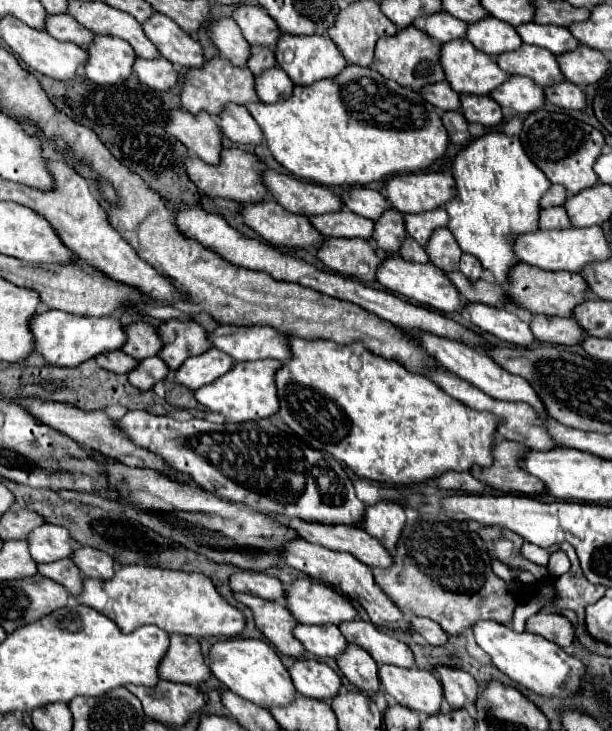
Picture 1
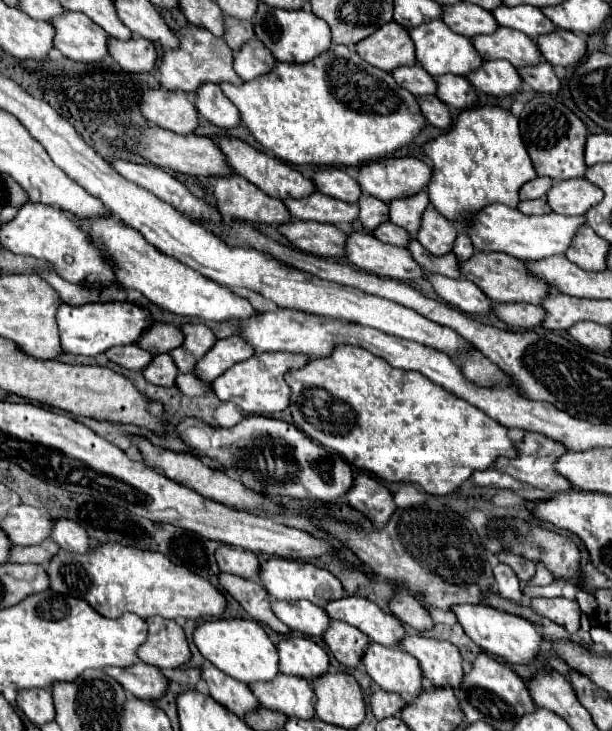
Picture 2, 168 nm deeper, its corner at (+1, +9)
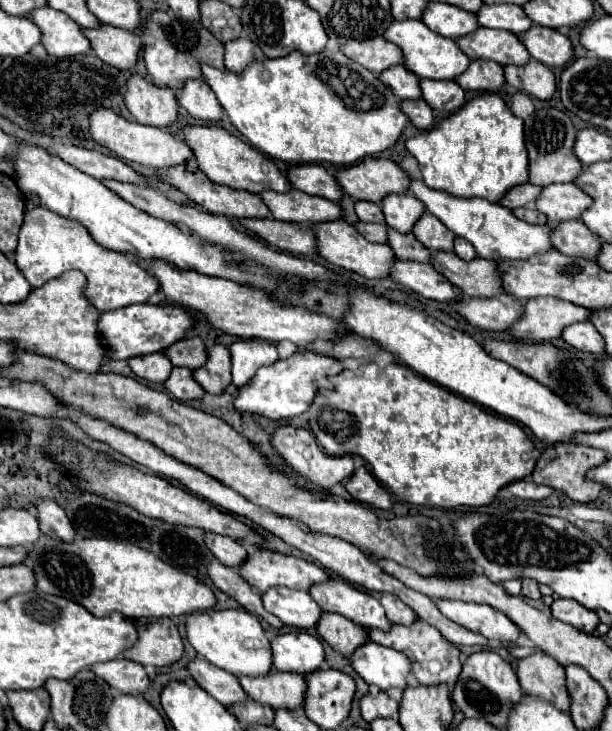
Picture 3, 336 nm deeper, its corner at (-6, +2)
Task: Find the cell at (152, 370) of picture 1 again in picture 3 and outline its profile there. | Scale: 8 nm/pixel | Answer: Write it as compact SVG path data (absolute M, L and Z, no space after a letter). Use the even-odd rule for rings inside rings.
M172 368L172 374L164 382L164 386L180 402L202 398L202 394L204 394L202 386L196 380L192 380L192 370L190 368Z

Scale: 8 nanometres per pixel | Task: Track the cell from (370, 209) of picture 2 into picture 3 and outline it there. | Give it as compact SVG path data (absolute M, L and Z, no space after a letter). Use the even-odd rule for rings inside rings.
M356 202L356 214L358 214L358 218L360 220L364 220L364 222L384 222L384 212L382 212L382 208L378 206L378 204L374 204L374 202Z

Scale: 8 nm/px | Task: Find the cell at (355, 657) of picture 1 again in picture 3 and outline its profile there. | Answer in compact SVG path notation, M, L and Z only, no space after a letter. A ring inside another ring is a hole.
M330 612L322 614L316 630L336 652L340 652L346 658L352 656L368 640L366 628L344 620L344 616L332 616Z

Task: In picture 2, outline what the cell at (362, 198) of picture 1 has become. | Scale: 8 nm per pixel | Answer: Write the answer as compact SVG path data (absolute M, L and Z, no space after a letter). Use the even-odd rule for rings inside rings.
M333 167L333 169L317 169L311 175L311 181L317 191L323 195L341 199L345 203L355 203L361 195L361 189L353 177L349 177L345 171Z

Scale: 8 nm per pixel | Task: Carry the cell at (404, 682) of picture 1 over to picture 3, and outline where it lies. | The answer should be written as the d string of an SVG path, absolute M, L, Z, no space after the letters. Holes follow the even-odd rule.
M372 640L354 652L350 662L366 684L374 684L384 692L390 688L404 690L406 676L412 672L412 660L408 656L392 648L384 648Z

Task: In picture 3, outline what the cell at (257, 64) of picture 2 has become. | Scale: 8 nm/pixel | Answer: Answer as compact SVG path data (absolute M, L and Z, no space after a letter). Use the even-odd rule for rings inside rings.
M248 38L228 42L228 44L224 44L224 48L226 48L226 54L224 54L226 56L226 68L230 72L236 72L236 74L242 74L254 62L266 60L264 52Z

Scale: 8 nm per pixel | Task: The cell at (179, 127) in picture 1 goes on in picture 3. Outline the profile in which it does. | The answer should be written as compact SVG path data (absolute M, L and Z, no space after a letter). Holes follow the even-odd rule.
M134 74L128 80L124 102L136 122L156 128L170 128L180 120L180 104L172 88L158 88Z

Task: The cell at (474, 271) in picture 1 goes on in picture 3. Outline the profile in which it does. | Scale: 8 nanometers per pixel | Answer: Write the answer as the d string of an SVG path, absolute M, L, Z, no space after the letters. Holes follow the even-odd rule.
M456 238L456 242L454 242L454 252L456 252L462 260L474 260L474 258L476 258L476 250L474 250L472 244L468 244L468 240L464 240L464 238Z

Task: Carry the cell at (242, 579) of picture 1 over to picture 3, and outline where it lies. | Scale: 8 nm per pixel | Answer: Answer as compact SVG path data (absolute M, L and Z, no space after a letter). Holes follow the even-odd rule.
M206 534L206 546L210 548L210 552L228 568L240 570L242 564L248 558L248 552L244 546L240 546L238 542L232 542L226 536L214 536L214 534Z

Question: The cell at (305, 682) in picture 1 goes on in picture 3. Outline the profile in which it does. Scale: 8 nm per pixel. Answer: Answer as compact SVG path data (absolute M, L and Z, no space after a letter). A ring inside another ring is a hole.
M308 632L280 634L272 640L274 668L280 672L298 672L302 676L316 672L324 664L322 644Z

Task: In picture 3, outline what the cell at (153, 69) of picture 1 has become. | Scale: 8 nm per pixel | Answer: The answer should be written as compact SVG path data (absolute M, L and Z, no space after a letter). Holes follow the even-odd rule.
M112 26L94 28L94 30L84 28L84 34L90 38L92 50L102 62L106 62L118 70L136 68L138 56L144 46L138 34L124 32L122 28L112 28Z

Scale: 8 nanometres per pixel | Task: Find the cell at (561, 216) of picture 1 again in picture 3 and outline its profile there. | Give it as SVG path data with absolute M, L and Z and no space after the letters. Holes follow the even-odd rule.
M514 208L512 210L520 220L526 220L526 222L530 222L530 224L546 224L548 222L548 218L540 212L540 210L536 210L536 208Z

